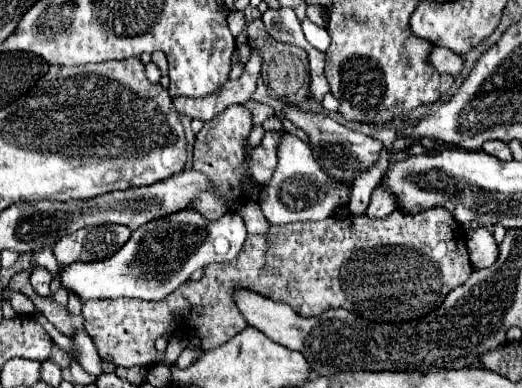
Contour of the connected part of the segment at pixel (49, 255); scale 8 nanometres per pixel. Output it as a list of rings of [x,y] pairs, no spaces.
[[[43,248],[43,250],[39,250],[39,252],[33,252],[33,264],[47,268],[53,276],[55,276],[57,270],[59,270],[59,268],[57,268],[57,260],[55,260],[51,248]]]

